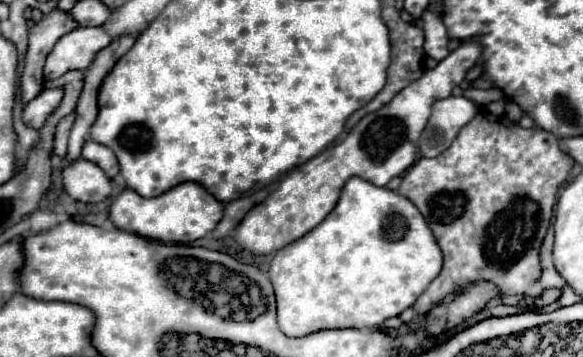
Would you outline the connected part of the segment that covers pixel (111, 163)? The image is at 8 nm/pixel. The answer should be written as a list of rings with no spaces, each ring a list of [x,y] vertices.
[[[86,142],[84,148],[82,148],[82,158],[84,160],[90,160],[94,164],[98,164],[108,178],[114,178],[118,174],[118,160],[116,160],[116,154],[102,146],[102,144],[96,144],[96,142]]]

